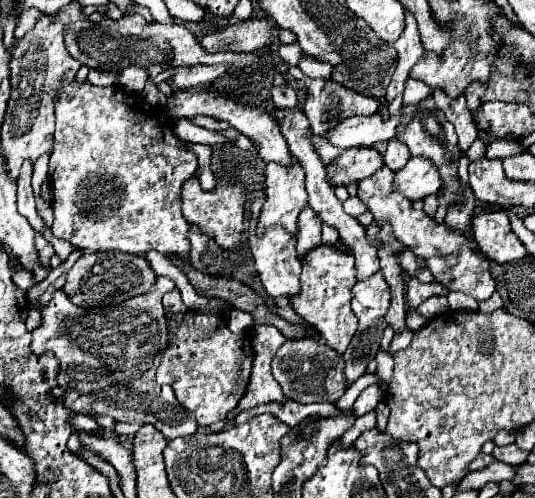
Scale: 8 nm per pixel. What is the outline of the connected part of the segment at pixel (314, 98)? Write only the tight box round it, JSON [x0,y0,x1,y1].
[286,65,380,137]

